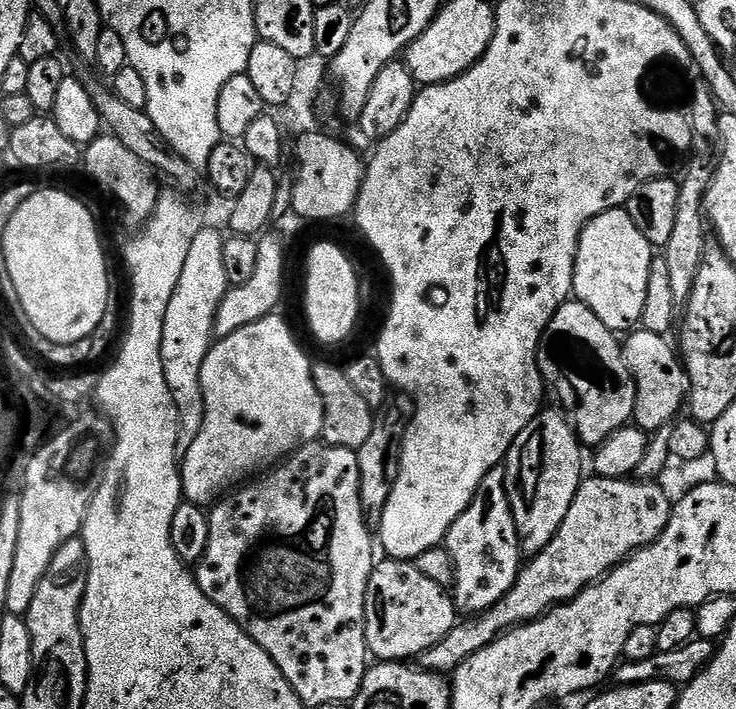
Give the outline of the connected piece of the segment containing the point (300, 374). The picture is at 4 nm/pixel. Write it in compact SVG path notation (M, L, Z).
M278 314L264 316L258 322L251 323L250 326L244 326L242 330L235 331L232 335L221 337L205 357L200 376L205 404L204 422L202 422L201 433L198 434L198 438L194 441L194 446L191 446L190 450L187 451L184 460L180 464L180 483L187 503L201 506L215 505L221 497L231 493L237 486L243 485L249 478L271 469L277 462L291 456L292 453L304 447L305 444L315 443L324 435L325 408L322 397L320 397L318 388L316 388L313 380L312 362L309 362L307 356L292 336L287 324L279 316Z

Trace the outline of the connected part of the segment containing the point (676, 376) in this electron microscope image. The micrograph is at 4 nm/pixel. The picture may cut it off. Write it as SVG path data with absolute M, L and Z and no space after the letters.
M636 330L622 344L624 361L636 387L634 424L645 434L653 434L660 427L673 423L681 415L680 407L683 409L688 399L690 385L688 374L684 370L684 361L678 355L673 341L672 344L670 341L668 336Z

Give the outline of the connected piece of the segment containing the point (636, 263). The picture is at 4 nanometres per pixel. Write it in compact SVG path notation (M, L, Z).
M612 208L598 214L582 230L578 242L572 279L575 299L594 310L611 332L631 333L640 324L642 306L646 306L646 282L650 282L653 255L652 244L642 238L642 230L634 226L627 210Z

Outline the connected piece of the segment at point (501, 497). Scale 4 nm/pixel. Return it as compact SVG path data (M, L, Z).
M503 467L490 470L468 503L468 509L448 527L446 547L454 566L457 613L475 618L507 594L522 567L522 551L504 482Z

